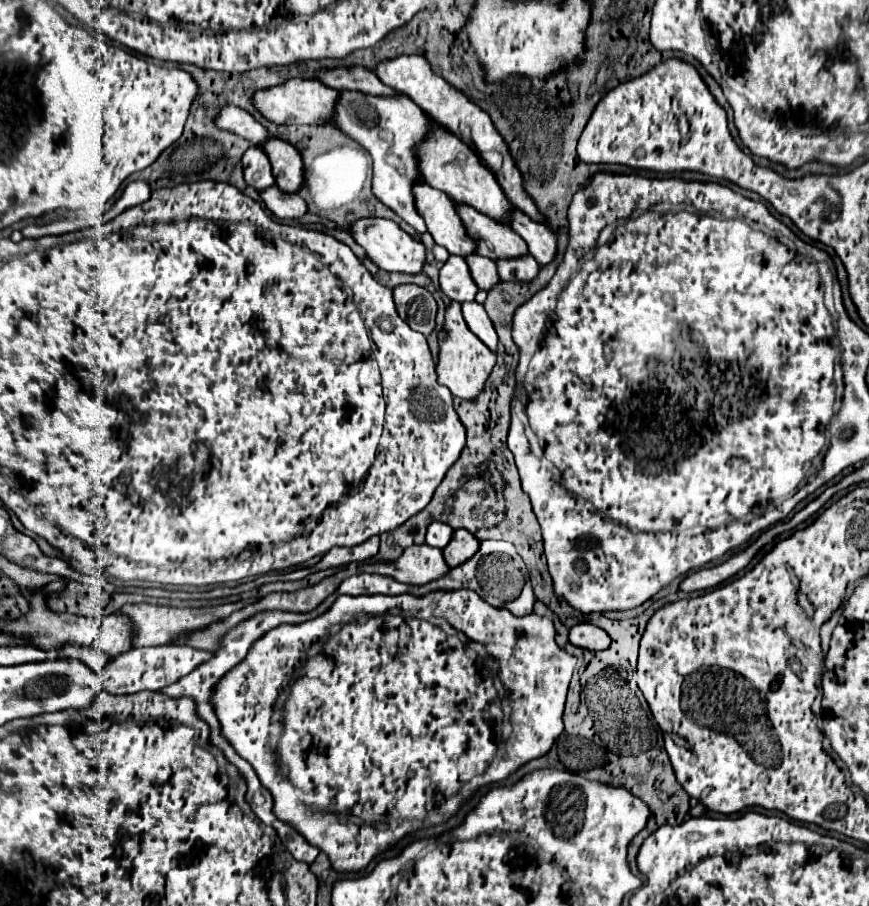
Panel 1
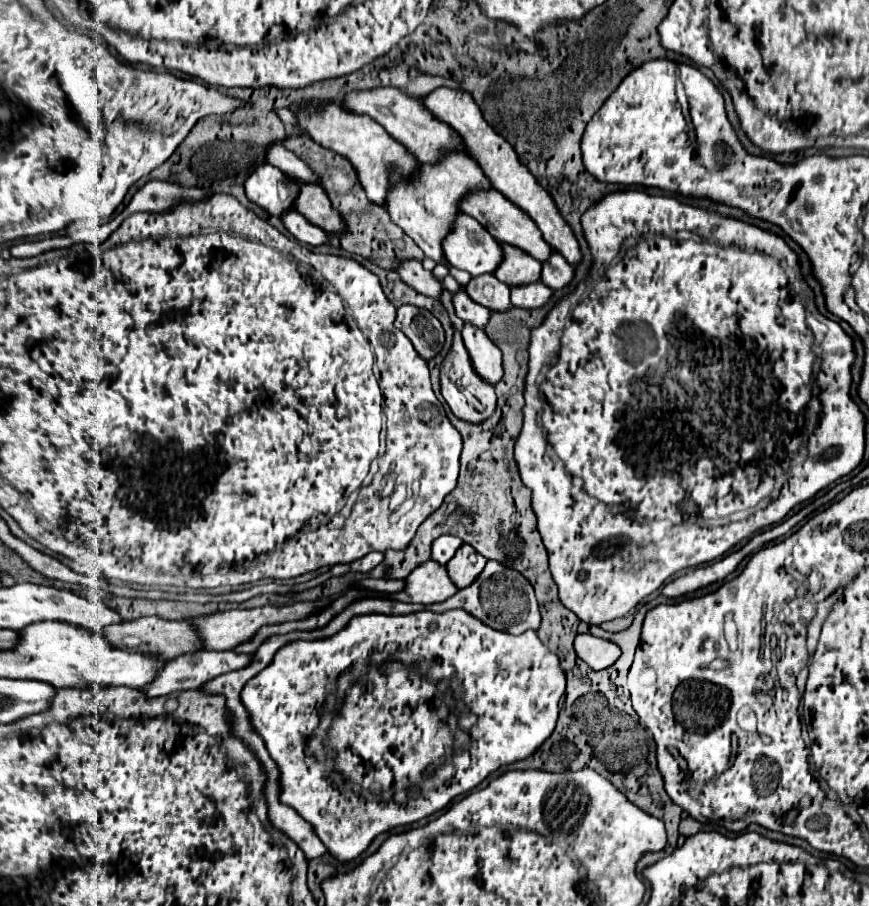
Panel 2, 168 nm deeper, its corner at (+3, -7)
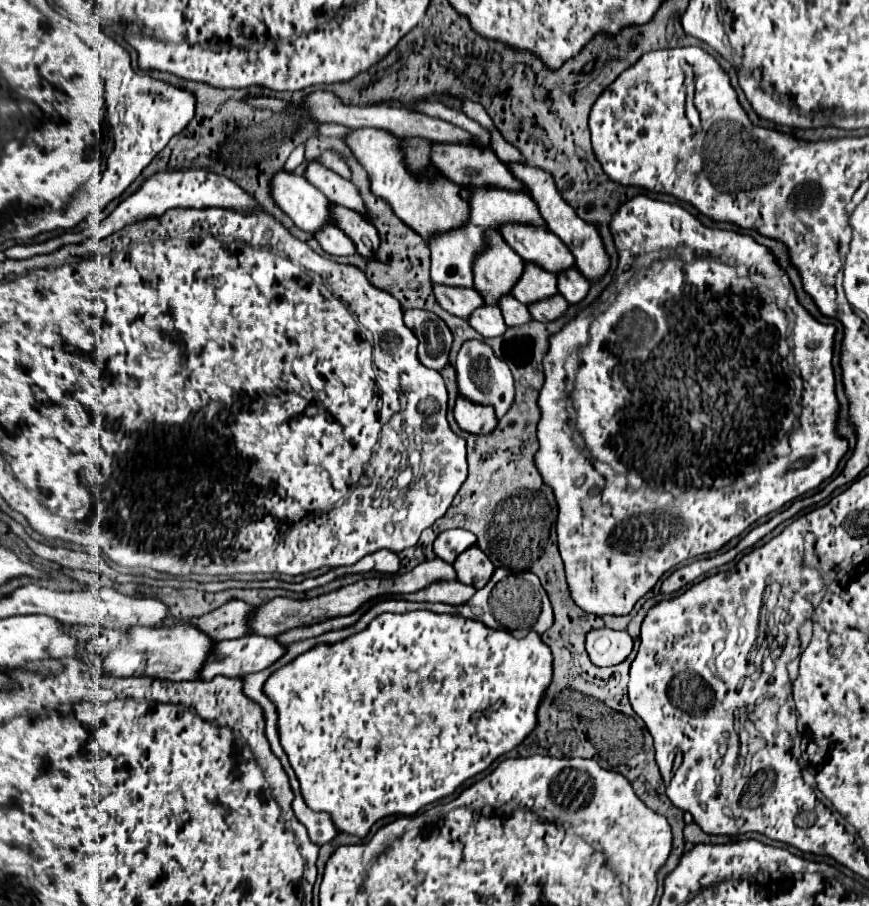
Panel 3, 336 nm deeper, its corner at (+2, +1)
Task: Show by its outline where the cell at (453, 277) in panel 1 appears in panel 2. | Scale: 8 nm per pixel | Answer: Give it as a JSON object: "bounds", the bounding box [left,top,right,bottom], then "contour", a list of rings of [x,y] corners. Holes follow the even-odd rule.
{"bounds":[453,292,491,330],"contour":[[[461,292],[461,294],[453,294],[453,304],[455,304],[455,312],[457,312],[457,316],[459,316],[463,322],[473,324],[475,328],[481,328],[481,330],[483,330],[485,324],[489,322],[491,312],[489,312],[485,306],[475,304],[465,292]]]}

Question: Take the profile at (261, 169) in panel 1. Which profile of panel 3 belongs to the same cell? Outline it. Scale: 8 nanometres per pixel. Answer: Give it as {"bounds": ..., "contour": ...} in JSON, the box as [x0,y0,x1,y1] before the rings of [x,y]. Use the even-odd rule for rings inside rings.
{"bounds":[270,170,330,232],"contour":[[[278,170],[270,178],[270,196],[280,206],[280,210],[292,218],[292,222],[306,230],[316,232],[322,224],[330,224],[330,200],[316,190],[304,176]]]}

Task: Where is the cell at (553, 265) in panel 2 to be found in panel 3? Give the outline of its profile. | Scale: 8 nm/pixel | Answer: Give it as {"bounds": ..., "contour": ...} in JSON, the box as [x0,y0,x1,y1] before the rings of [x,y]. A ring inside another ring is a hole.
{"bounds":[556,266,590,304],"contour":[[[576,266],[558,272],[556,278],[558,278],[558,292],[562,292],[562,296],[566,296],[570,304],[576,304],[586,296],[590,282],[582,276],[582,272]]]}

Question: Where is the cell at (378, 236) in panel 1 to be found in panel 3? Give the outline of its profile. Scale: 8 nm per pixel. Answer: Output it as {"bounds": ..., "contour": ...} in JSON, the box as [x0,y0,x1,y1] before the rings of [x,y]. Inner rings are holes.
{"bounds":[432,284,484,318],"contour":[[[432,284],[432,290],[434,290],[434,296],[436,296],[436,302],[448,310],[450,314],[454,316],[460,316],[460,318],[468,318],[472,310],[476,310],[478,306],[484,304],[482,296],[478,296],[478,292],[474,288],[452,288],[448,284]]]}

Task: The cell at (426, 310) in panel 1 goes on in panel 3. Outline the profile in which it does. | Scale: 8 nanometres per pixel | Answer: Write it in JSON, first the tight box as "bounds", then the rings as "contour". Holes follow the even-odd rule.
{"bounds":[404,308,452,370],"contour":[[[410,308],[404,312],[404,324],[418,338],[418,358],[432,370],[442,370],[448,362],[452,334],[446,322],[430,310]]]}

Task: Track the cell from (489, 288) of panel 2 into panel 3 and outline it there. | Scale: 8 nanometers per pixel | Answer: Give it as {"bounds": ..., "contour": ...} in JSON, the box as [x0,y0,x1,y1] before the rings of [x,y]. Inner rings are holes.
{"bounds":[498,294,532,326],"contour":[[[504,294],[504,296],[498,298],[498,308],[502,310],[506,326],[524,324],[526,320],[532,320],[530,314],[526,312],[526,306],[520,304],[518,300],[514,300],[514,296],[510,296],[510,294]]]}

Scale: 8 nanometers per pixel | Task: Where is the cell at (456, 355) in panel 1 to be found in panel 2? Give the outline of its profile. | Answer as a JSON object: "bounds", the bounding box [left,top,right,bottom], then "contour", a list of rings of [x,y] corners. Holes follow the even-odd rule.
{"bounds":[441,332,497,424],"contour":[[[455,332],[453,336],[453,346],[449,350],[449,354],[445,356],[443,364],[441,364],[441,394],[445,398],[445,402],[449,404],[451,412],[459,418],[459,420],[465,420],[465,422],[473,422],[473,424],[481,424],[485,422],[489,416],[493,416],[495,408],[497,408],[497,396],[495,396],[495,390],[483,382],[473,366],[471,366],[471,360],[469,360],[469,354],[465,352],[465,344],[463,344],[463,338],[459,332]]]}

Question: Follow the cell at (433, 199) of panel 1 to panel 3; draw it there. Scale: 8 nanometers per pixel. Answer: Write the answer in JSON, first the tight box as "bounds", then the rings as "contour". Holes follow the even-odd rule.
{"bounds":[472,228,524,304],"contour":[[[488,228],[484,232],[484,246],[472,264],[474,288],[484,296],[486,304],[496,304],[498,296],[508,294],[522,268],[524,260],[502,240],[500,232]]]}

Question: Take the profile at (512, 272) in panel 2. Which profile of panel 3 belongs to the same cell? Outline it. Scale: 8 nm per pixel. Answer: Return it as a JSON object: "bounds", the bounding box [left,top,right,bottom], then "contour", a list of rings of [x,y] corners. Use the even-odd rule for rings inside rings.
{"bounds":[512,262,556,304],"contour":[[[524,262],[524,272],[514,284],[512,296],[522,304],[530,304],[530,300],[542,300],[542,296],[556,290],[556,274],[538,268],[534,262]]]}

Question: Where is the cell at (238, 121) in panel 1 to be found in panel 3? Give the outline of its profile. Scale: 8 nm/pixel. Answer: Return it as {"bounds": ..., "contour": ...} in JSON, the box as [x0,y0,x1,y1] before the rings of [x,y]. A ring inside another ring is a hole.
{"bounds":[304,160,366,216],"contour":[[[316,160],[308,162],[306,170],[304,170],[304,178],[312,186],[316,186],[330,202],[340,204],[340,206],[350,208],[350,210],[356,210],[362,216],[366,214],[366,208],[362,204],[362,198],[360,198],[356,186],[350,180],[342,178],[340,174],[336,174],[334,170],[326,168],[324,164],[320,164]]]}

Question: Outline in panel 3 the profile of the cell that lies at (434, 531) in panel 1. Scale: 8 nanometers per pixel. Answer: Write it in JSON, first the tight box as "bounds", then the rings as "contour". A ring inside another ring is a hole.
{"bounds":[434,528,476,562],"contour":[[[456,528],[456,530],[444,530],[436,540],[434,540],[434,552],[438,558],[444,562],[454,562],[458,554],[462,554],[466,548],[476,544],[476,536],[468,530]]]}

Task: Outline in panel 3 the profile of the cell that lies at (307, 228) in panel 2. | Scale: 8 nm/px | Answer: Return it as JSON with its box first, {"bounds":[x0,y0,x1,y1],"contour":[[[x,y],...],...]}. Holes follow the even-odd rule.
{"bounds":[314,224,356,256],"contour":[[[324,224],[318,232],[314,232],[314,238],[320,242],[320,246],[334,256],[352,256],[356,252],[354,242],[336,226]]]}

